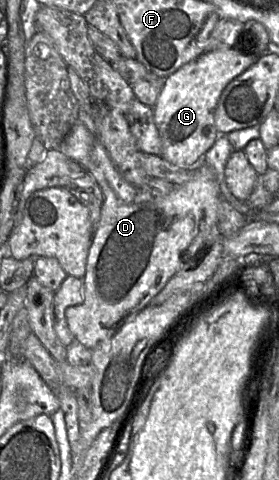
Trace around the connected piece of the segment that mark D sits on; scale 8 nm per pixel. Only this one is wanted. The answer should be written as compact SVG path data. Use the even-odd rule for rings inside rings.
M77 121L58 150L80 164L98 183L103 205L89 250L83 277L84 301L66 309L66 319L75 341L93 350L108 342L126 320L146 308L181 268L181 256L199 233L217 224L220 185L205 163L194 178L177 185L169 194L147 203L123 202L95 162L95 135Z

